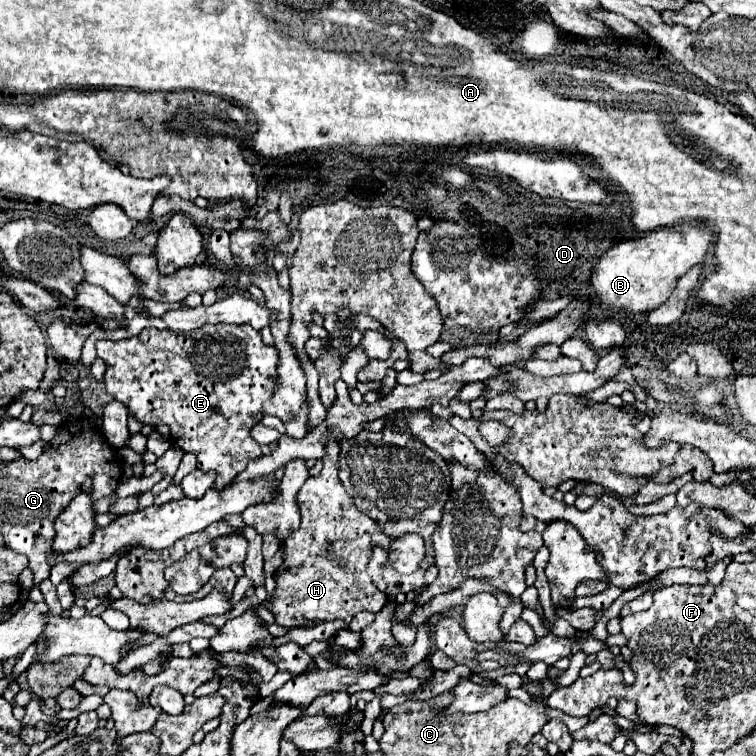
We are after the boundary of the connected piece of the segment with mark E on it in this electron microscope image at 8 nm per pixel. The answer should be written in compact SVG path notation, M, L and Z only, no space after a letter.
M233 326L233 334L229 334L229 336L231 336L233 342L227 344L227 342L215 342L215 340L205 340L205 338L203 338L203 340L191 340L191 338L185 338L185 334L181 334L181 332L171 332L171 330L145 328L139 336L133 336L133 338L127 338L127 340L119 340L119 342L113 342L113 340L99 340L99 342L95 344L97 356L107 364L107 370L105 370L105 376L103 376L103 384L105 384L107 392L109 392L115 400L123 402L123 404L129 408L129 412L133 412L133 414L137 416L139 422L143 422L143 424L147 424L147 426L167 424L167 426L171 428L171 442L173 442L175 446L179 446L183 452L195 454L195 456L197 456L197 468L199 468L201 472L213 470L213 472L217 474L217 478L215 478L215 482L213 482L213 488L215 488L215 490L223 490L225 486L229 486L229 484L235 480L235 476L247 468L247 464L249 464L251 460L255 460L255 458L261 456L261 446L251 438L251 428L263 420L263 416L265 416L263 402L271 398L275 380L277 380L277 372L275 372L275 368L277 368L277 352L275 352L273 346L265 346L265 344L263 344L261 334L259 334L255 328L249 326L249 330L247 330L247 326Z

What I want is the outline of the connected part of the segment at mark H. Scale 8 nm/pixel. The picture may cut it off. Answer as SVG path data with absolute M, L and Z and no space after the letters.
M329 442L327 454L323 458L323 470L309 478L303 488L297 492L297 504L301 514L299 530L293 532L283 540L285 556L275 572L275 590L269 594L271 602L263 602L263 606L275 616L275 622L285 628L303 628L309 622L329 622L329 620L345 620L351 622L355 614L367 610L367 612L379 612L387 604L387 596L379 592L379 588L373 584L371 576L367 574L367 564L371 560L373 546L377 546L385 534L383 528L371 520L365 512L361 512L353 498L347 494L339 480L339 444Z

